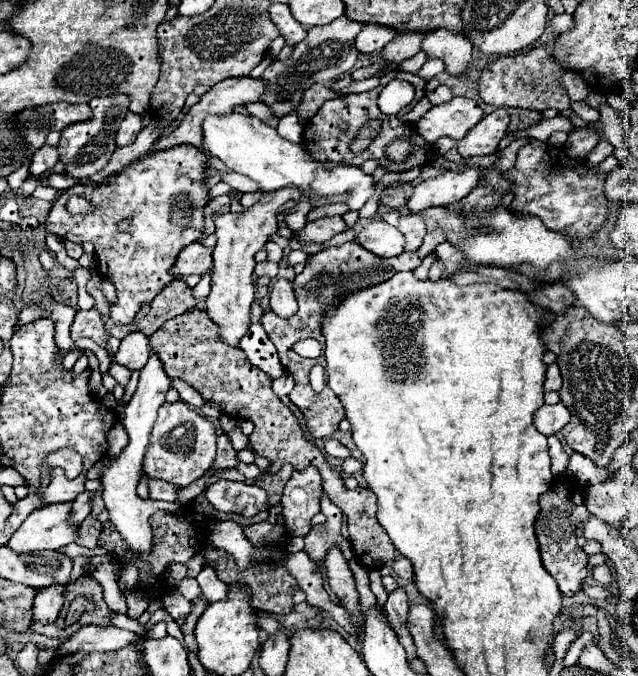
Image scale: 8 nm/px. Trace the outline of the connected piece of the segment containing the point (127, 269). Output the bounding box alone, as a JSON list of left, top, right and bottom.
[45,146,211,324]

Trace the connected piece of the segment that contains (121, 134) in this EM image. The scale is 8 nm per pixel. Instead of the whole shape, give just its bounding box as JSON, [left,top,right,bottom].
[115,112,141,146]

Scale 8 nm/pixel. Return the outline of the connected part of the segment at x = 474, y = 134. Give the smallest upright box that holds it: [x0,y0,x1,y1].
[457,108,509,158]

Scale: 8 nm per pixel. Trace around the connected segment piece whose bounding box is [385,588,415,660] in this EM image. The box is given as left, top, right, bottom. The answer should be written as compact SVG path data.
M397 588L385 604L385 612L387 612L387 620L393 626L393 630L399 636L401 646L407 652L407 660L415 658L415 644L411 640L411 634L407 632L407 612L409 612L409 604L407 604L407 594L403 588Z

